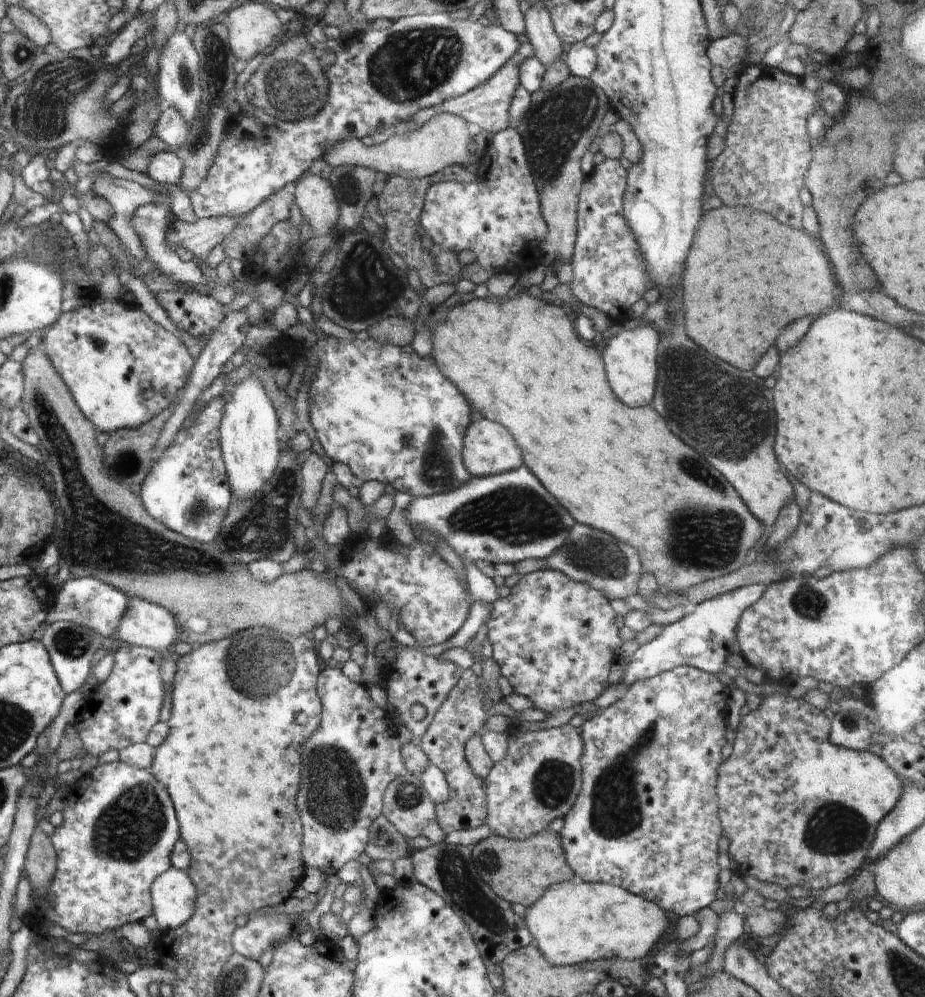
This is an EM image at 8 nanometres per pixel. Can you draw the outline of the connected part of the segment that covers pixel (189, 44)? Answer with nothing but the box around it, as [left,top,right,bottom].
[155,31,201,128]

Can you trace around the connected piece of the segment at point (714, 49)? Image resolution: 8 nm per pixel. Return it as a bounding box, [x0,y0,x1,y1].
[707,34,748,69]

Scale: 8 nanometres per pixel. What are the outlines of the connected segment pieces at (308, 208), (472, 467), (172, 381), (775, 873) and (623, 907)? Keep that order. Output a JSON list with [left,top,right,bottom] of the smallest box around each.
[[290,173,340,236],[461,417,523,477],[39,298,195,432],[717,688,904,890],[523,879,670,966]]

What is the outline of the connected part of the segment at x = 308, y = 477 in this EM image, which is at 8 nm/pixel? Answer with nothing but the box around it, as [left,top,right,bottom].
[300,450,332,513]

